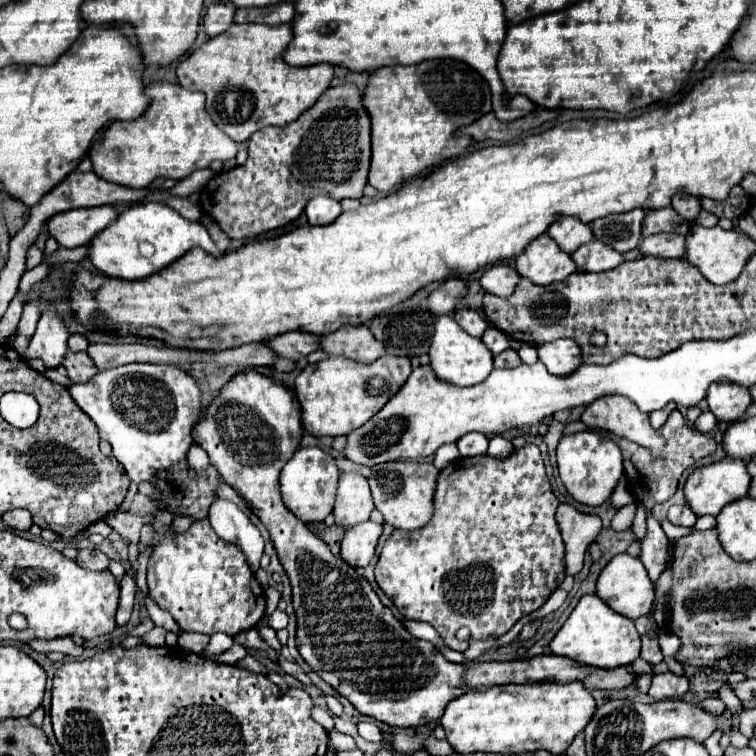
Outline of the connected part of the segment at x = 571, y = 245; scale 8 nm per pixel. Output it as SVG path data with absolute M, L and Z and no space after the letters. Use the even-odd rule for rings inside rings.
M562 216L556 222L552 222L548 228L548 236L554 238L554 242L560 246L560 250L564 250L568 254L574 252L576 248L580 248L582 244L588 244L594 240L590 226L580 222L574 216Z

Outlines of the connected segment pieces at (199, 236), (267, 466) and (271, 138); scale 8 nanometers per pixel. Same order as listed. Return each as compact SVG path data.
M146 202L132 204L126 212L120 214L116 222L112 222L112 226L108 226L108 230L96 234L96 242L90 242L88 258L100 272L110 278L144 280L168 268L172 262L180 260L188 250L196 246L200 246L214 258L224 256L224 252L216 248L208 230L200 222L186 220L164 202Z
M254 370L236 374L212 400L194 430L194 442L208 452L210 464L220 472L222 480L248 502L270 532L292 586L292 604L298 620L296 646L300 656L324 682L348 698L360 714L390 726L422 726L436 722L446 704L468 690L526 682L566 684L574 680L582 680L588 690L618 690L634 682L636 674L626 666L604 670L556 654L510 662L472 662L472 666L454 664L448 662L434 644L414 638L406 626L394 618L392 610L380 602L368 580L340 556L334 556L326 542L314 536L306 524L284 506L278 476L298 448L300 438L300 406L294 394Z
M340 84L328 88L318 102L302 112L298 120L284 128L268 126L258 130L248 140L248 160L244 166L236 166L230 172L216 174L202 190L202 208L220 224L220 228L232 240L254 240L260 234L282 228L294 222L310 198L318 194L328 194L334 200L362 198L364 186L368 184L372 160L372 122L370 114L362 104L362 92L356 84Z

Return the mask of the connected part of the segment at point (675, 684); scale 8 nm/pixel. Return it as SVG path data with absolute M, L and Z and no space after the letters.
M666 672L666 674L656 674L652 678L648 694L654 700L670 700L670 698L682 698L686 694L686 690L688 690L688 678L686 676Z

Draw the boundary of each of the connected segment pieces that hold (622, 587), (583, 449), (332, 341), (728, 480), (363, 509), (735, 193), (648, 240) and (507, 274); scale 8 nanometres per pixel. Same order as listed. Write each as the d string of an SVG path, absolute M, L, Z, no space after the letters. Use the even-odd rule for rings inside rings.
M616 554L600 572L598 582L596 582L596 594L598 598L602 598L614 612L634 620L640 616L646 616L652 608L652 580L648 578L648 572L644 570L644 564L630 556L630 554Z
M576 432L568 434L558 444L558 472L568 490L568 494L580 504L600 506L614 494L622 474L622 454L616 442L604 438L596 432Z
M342 326L328 336L320 336L320 348L326 354L344 356L362 364L370 364L384 354L384 346L372 338L366 326Z
M724 456L722 460L718 462L712 462L708 466L702 466L698 470L694 470L688 480L686 480L686 486L684 486L684 494L686 494L686 502L688 506L692 508L692 512L696 512L698 516L704 516L704 514L710 514L710 516L718 516L720 510L734 502L734 500L740 500L748 494L748 488L750 488L750 474L746 470L746 464L744 460L736 460L736 458L730 458L730 456Z
M358 472L342 474L332 512L336 524L342 528L352 528L360 522L366 522L372 510L374 510L374 502L370 496L368 480Z
M736 186L736 188L732 190L732 194L728 196L728 200L716 202L716 200L710 200L710 198L702 198L700 204L702 204L704 210L716 214L718 218L726 216L726 218L732 220L732 218L742 216L742 214L750 208L750 200L752 200L752 198L750 198L748 194L744 194L744 190L742 190L740 186Z
M652 234L642 238L638 246L642 256L660 258L682 258L684 256L684 236L678 234Z
M500 264L500 266L488 268L484 272L484 276L480 278L480 284L488 294L508 298L514 292L518 280L520 280L520 276L516 274L516 270L512 266Z

